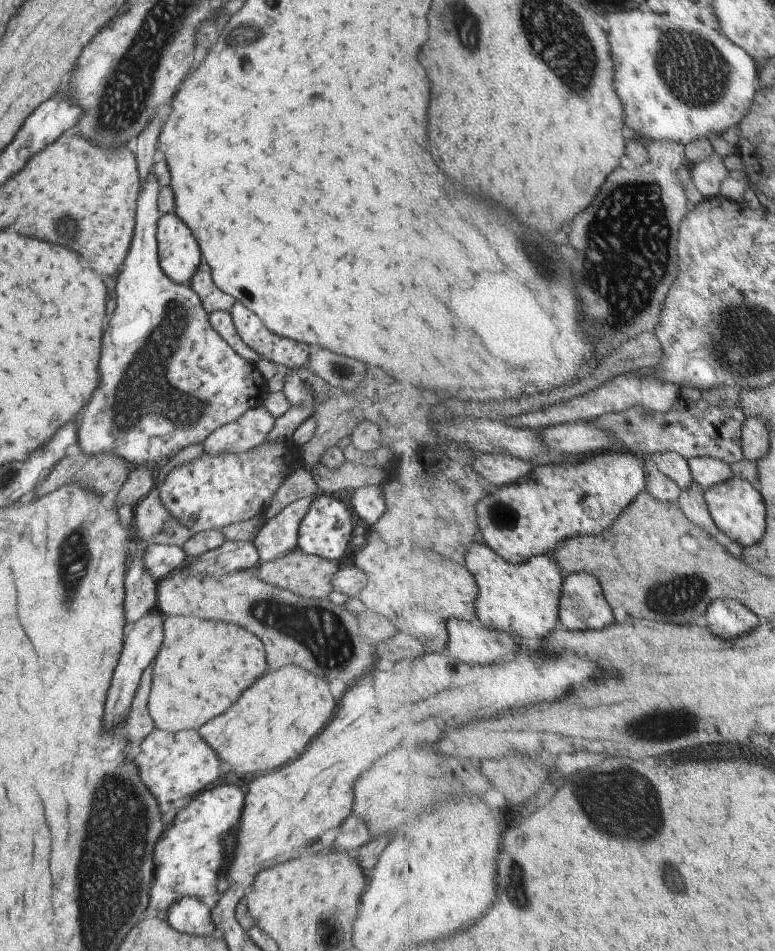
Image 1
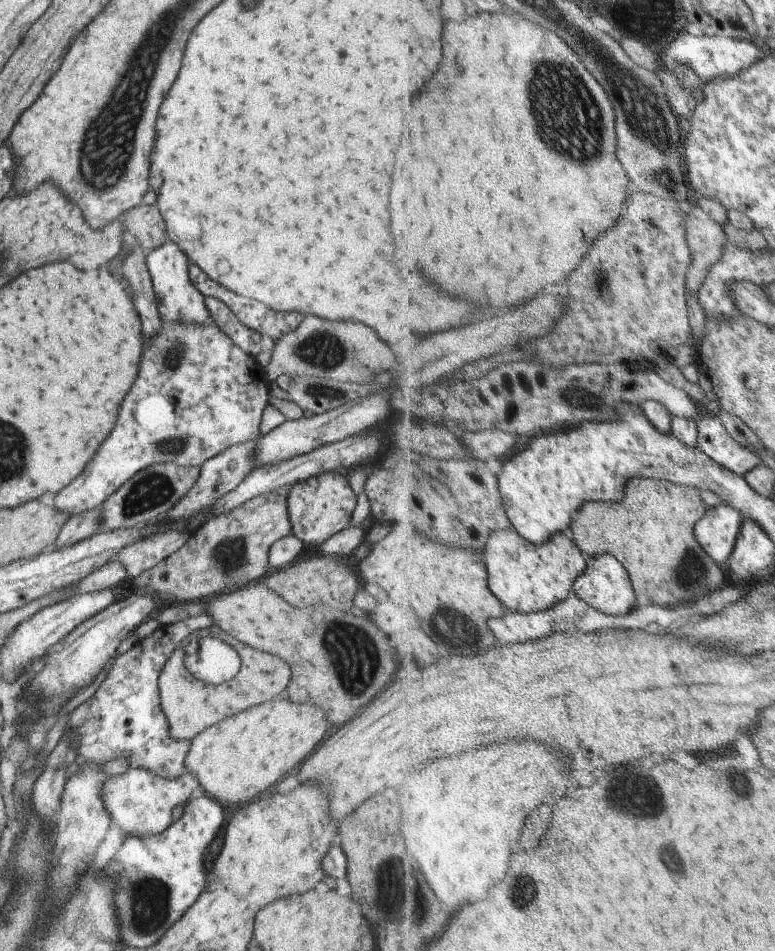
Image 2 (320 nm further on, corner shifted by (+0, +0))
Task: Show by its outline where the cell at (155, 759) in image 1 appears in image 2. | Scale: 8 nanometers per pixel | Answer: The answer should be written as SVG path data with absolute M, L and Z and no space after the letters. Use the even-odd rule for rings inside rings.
M128 767L127 772L106 778L100 790L103 808L107 811L109 820L123 828L124 832L136 831L142 836L163 832L172 823L173 808L183 804L189 798L191 791L198 786L198 782L190 771L178 779L164 779L151 771Z

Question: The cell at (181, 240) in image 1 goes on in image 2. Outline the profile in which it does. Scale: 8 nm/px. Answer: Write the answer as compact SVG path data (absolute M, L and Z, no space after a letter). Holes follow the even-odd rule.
M165 241L161 246L153 249L144 258L151 286L156 298L158 313L165 323L179 323L180 325L211 325L210 312L204 303L204 297L191 284L188 277L188 260L177 248L176 244Z

